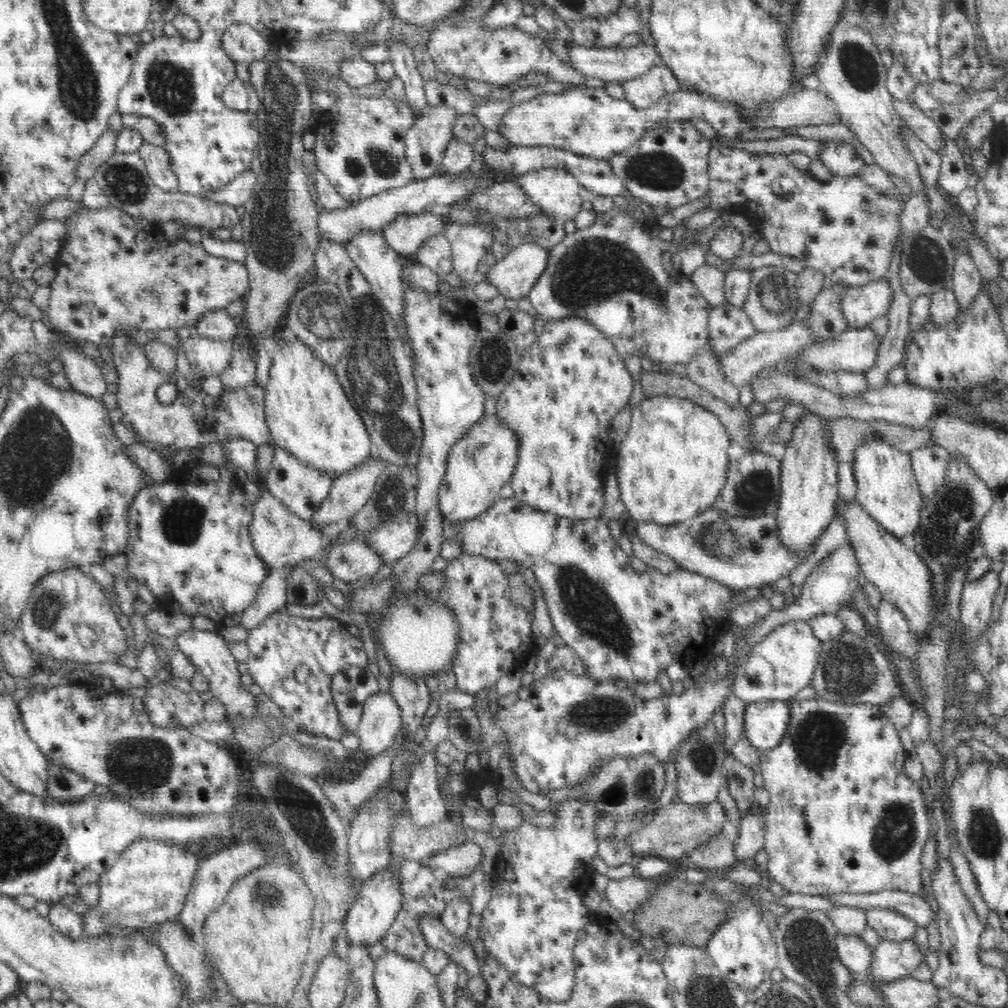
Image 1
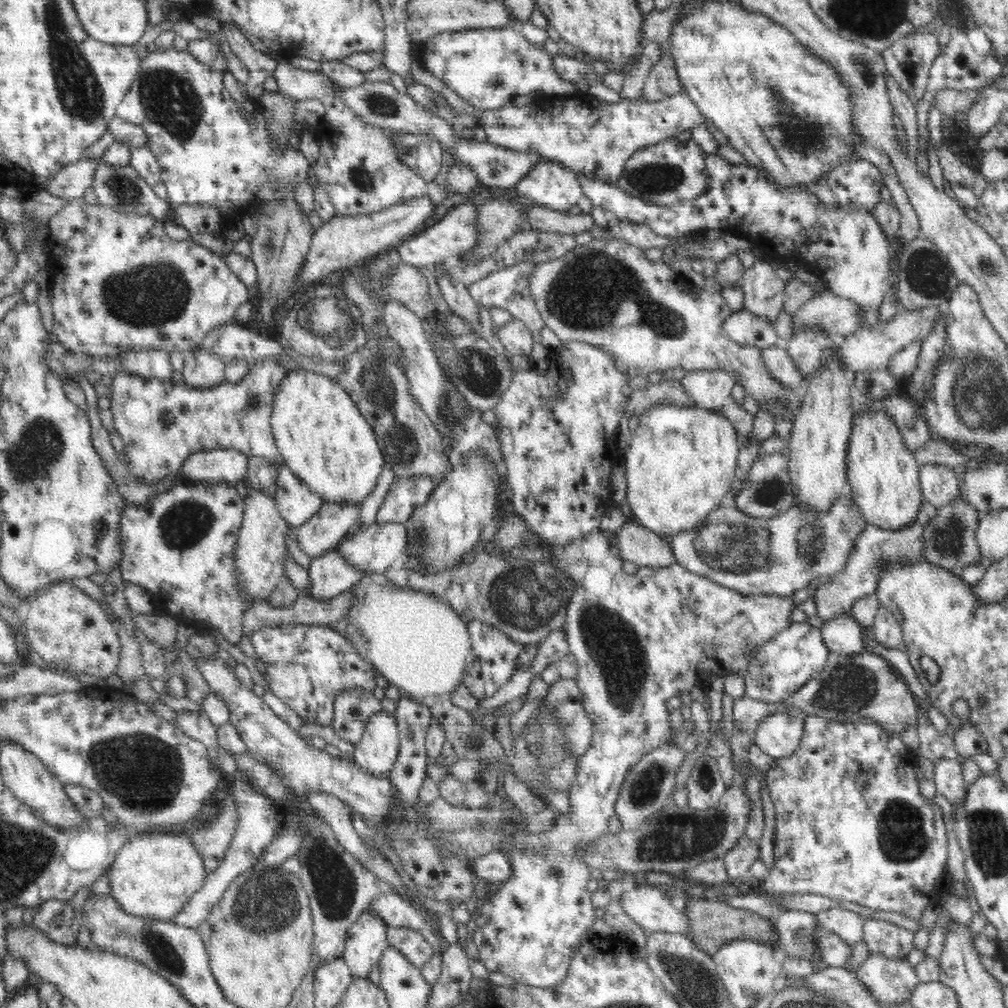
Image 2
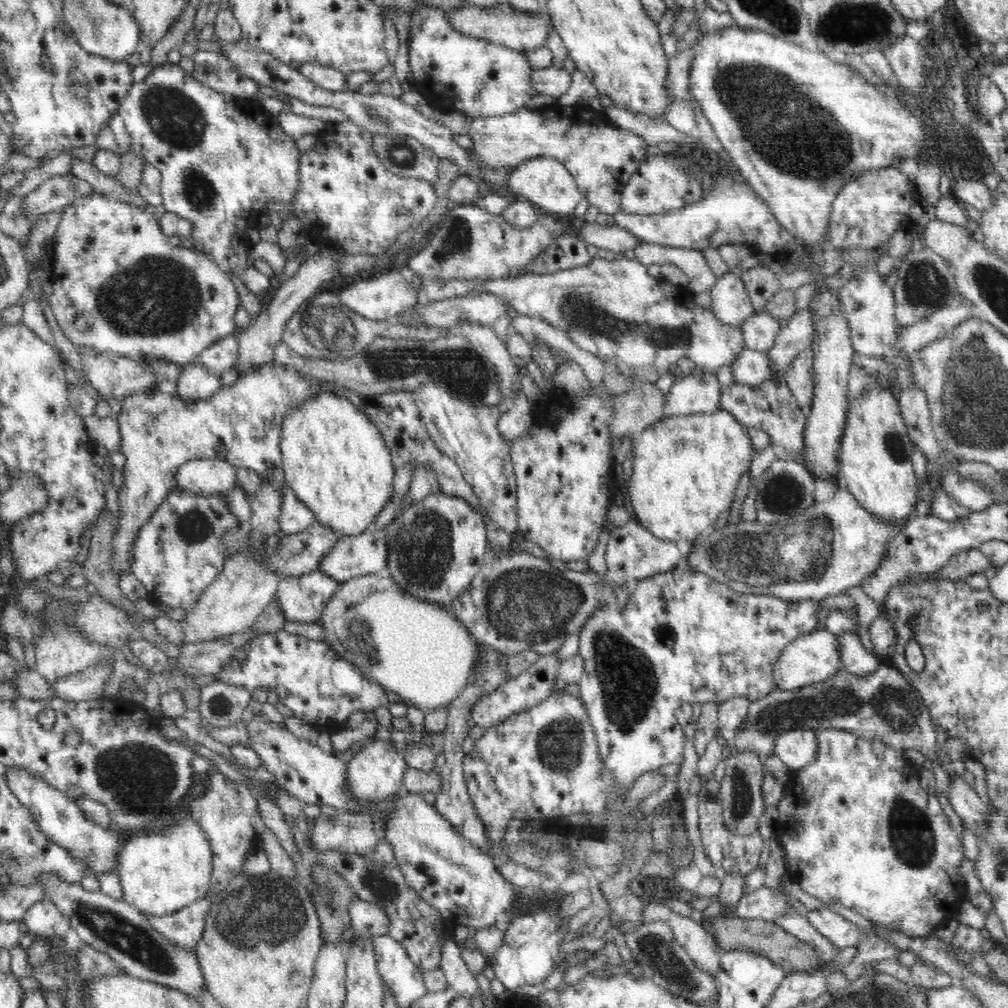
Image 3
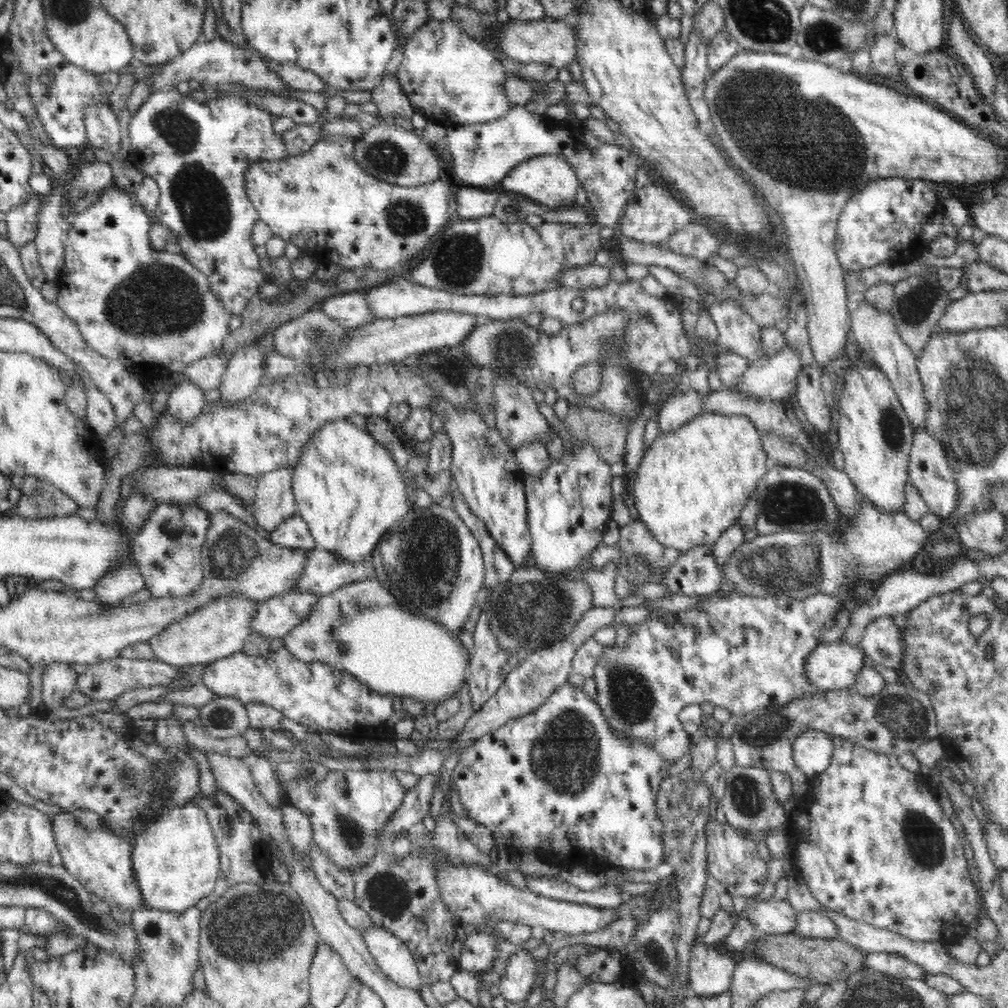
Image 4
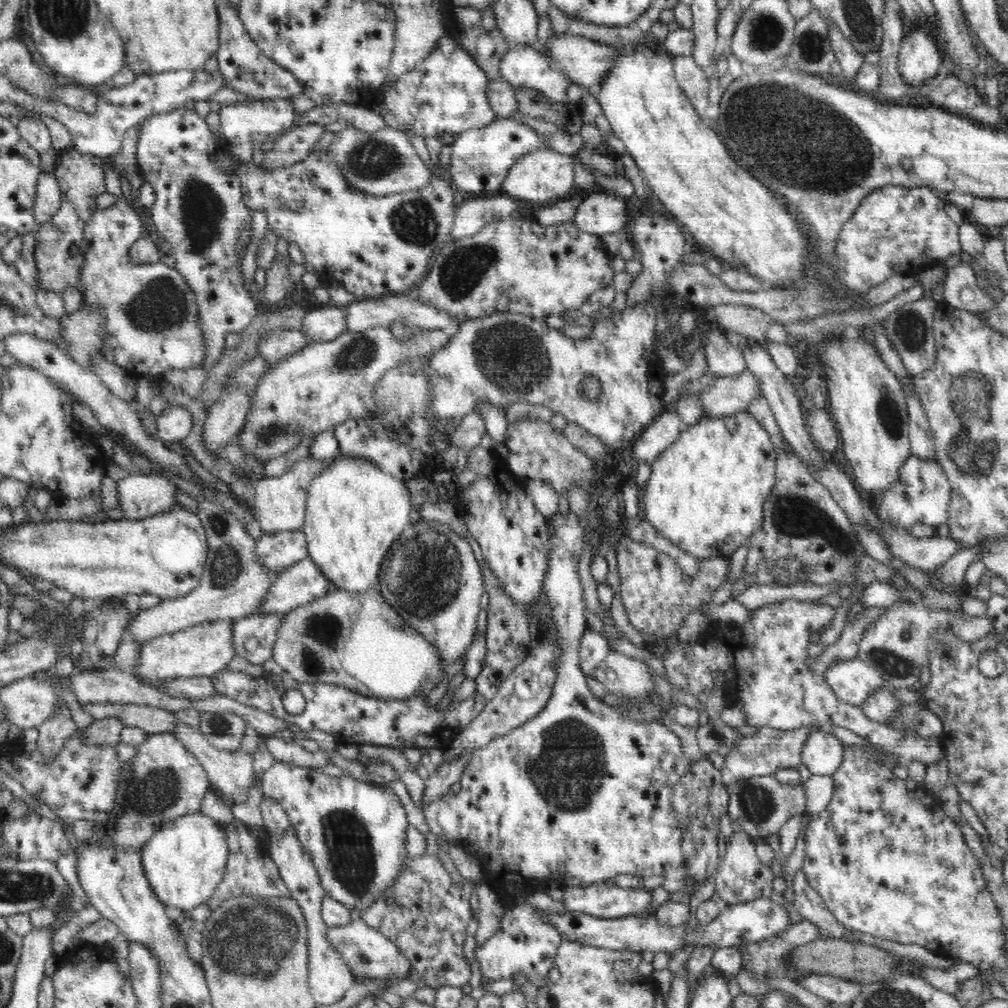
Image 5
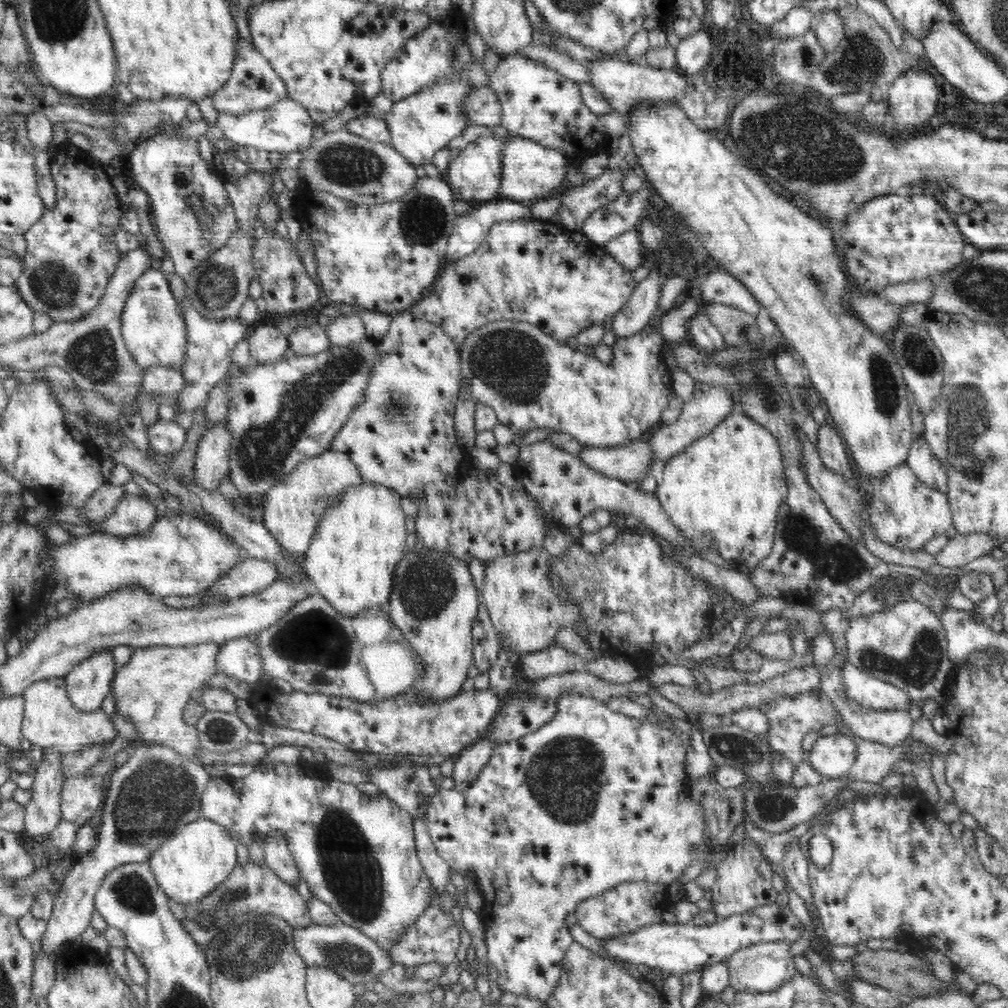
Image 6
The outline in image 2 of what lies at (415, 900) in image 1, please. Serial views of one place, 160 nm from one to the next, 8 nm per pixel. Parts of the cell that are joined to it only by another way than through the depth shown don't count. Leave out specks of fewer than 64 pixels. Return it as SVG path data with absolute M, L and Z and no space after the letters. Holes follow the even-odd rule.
M389 927L387 942L419 969L436 955L434 947L419 933L408 927Z

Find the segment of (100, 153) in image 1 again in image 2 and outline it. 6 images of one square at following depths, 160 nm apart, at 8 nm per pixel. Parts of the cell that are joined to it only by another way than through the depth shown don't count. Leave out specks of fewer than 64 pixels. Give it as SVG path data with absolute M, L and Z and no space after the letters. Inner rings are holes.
M103 157L84 158L74 164L64 166L60 172L54 174L52 180L48 180L46 190L67 201L83 197L84 192L92 187L94 172L101 162L103 162Z

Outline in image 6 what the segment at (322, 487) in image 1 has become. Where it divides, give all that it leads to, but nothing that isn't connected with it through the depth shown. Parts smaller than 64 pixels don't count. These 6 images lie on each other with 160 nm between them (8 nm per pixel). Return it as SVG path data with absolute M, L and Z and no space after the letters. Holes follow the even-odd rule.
M245 556L210 587L210 593L225 600L256 594L278 580L278 565L270 559Z

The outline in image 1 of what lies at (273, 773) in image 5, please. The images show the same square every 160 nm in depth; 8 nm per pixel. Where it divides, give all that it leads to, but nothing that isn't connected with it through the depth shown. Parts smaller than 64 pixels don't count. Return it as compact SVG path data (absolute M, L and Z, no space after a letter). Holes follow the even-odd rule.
M378 691L371 694L362 705L363 713L357 726L356 734L360 739L360 750L368 758L373 759L381 752L384 752L389 746L392 746L398 731L402 728L402 715L398 703L392 697L392 693Z

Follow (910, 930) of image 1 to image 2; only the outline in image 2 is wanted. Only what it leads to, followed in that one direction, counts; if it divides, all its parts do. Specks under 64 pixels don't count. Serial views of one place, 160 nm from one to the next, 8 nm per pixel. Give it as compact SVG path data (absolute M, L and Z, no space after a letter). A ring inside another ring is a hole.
M870 917L863 926L863 941L868 945L869 953L891 959L904 958L915 948L915 933Z

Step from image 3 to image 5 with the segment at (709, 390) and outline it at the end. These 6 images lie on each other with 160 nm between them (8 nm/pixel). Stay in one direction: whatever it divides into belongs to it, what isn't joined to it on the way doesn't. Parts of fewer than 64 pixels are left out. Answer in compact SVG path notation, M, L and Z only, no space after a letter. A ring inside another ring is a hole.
M668 407L637 437L632 445L633 457L638 463L645 462L652 466L658 454L662 454L679 437L683 428L682 417Z

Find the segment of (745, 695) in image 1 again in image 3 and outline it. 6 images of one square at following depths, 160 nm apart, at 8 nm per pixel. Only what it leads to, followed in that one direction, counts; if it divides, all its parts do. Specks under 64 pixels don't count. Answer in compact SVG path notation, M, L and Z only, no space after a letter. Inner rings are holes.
M826 629L810 631L808 634L798 635L791 640L777 658L772 669L772 678L776 689L796 690L803 686L830 678L838 669L842 669L837 635Z

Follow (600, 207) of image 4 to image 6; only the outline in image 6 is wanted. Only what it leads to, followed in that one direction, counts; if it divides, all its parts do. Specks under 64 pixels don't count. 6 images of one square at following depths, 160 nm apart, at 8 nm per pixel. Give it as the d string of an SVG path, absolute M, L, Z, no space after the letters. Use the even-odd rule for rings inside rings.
M478 137L449 161L446 179L454 191L454 200L500 200L499 188L502 174L502 146L507 138Z

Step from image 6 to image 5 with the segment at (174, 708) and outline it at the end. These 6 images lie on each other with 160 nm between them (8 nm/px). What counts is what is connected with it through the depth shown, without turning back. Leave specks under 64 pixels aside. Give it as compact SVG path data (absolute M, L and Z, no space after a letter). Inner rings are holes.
M220 619L217 621L206 621L184 630L172 634L163 634L162 636L154 637L141 645L140 656L138 663L134 666L134 675L146 683L150 687L156 689L161 688L161 684L168 679L172 680L178 677L208 677L226 669L230 661L236 656L234 649L234 641L232 641L232 626L233 619ZM179 720L176 722L176 728L170 730L170 733L176 735L184 743L184 747L196 756L207 772L209 781L213 783L215 788L222 791L222 795L226 795L228 801L232 801L234 805L242 805L248 800L248 790L250 790L254 778L251 754L244 753L242 750L232 752L214 748L208 741L208 737L198 727L190 727Z

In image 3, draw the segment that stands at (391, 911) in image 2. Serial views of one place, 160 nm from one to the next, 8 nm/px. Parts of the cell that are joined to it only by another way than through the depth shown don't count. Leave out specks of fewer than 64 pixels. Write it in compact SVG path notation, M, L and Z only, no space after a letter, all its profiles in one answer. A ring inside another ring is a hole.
M360 898L350 904L351 926L358 932L358 935L366 938L389 935L390 917L378 907Z

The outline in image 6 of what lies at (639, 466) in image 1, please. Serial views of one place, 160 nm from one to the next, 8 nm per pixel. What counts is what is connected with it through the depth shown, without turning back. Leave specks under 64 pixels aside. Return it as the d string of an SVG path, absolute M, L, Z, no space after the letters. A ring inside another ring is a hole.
M730 412L712 432L686 446L686 450L674 454L663 467L662 481L654 492L680 536L708 562L725 569L749 574L758 561L770 554L777 521L777 510L787 495L787 482L781 447L777 438L754 419Z

